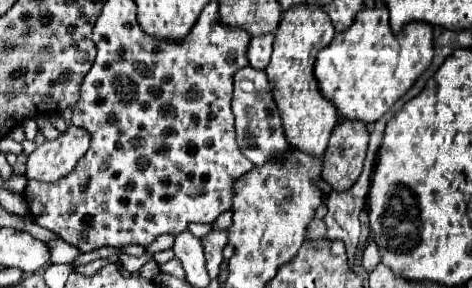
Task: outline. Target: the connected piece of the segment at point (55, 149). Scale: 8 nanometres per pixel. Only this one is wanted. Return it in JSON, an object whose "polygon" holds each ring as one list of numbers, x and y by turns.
{"polygon":[[70,125,58,139,44,141,26,161,26,177,40,181,56,181,72,171,78,159,90,147,90,133]]}

